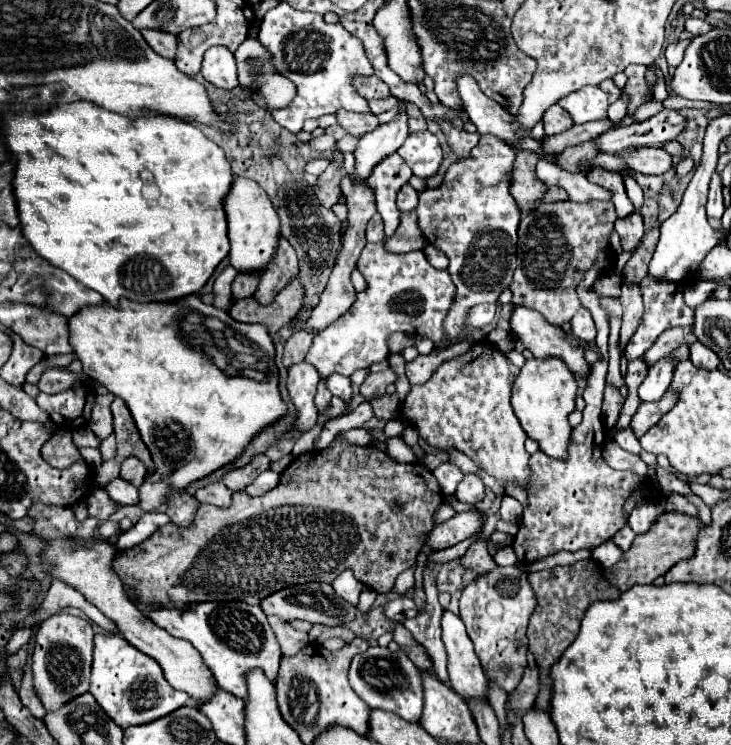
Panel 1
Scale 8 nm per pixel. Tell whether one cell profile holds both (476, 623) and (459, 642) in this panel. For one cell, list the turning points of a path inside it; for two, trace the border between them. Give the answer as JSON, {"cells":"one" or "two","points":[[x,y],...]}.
{"cells":"two","points":[[460,616],[461,620],[465,623],[469,638],[473,641],[475,654],[480,660],[489,684]]}

